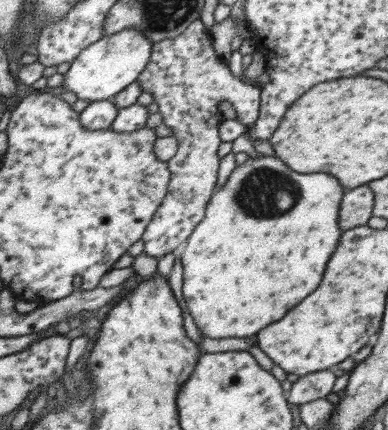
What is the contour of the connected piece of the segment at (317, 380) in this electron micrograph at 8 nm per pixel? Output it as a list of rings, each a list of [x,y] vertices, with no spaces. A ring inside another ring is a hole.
[[[321,370],[300,376],[296,382],[292,383],[291,391],[286,398],[290,404],[301,405],[326,397],[331,393],[336,378],[331,370]]]

